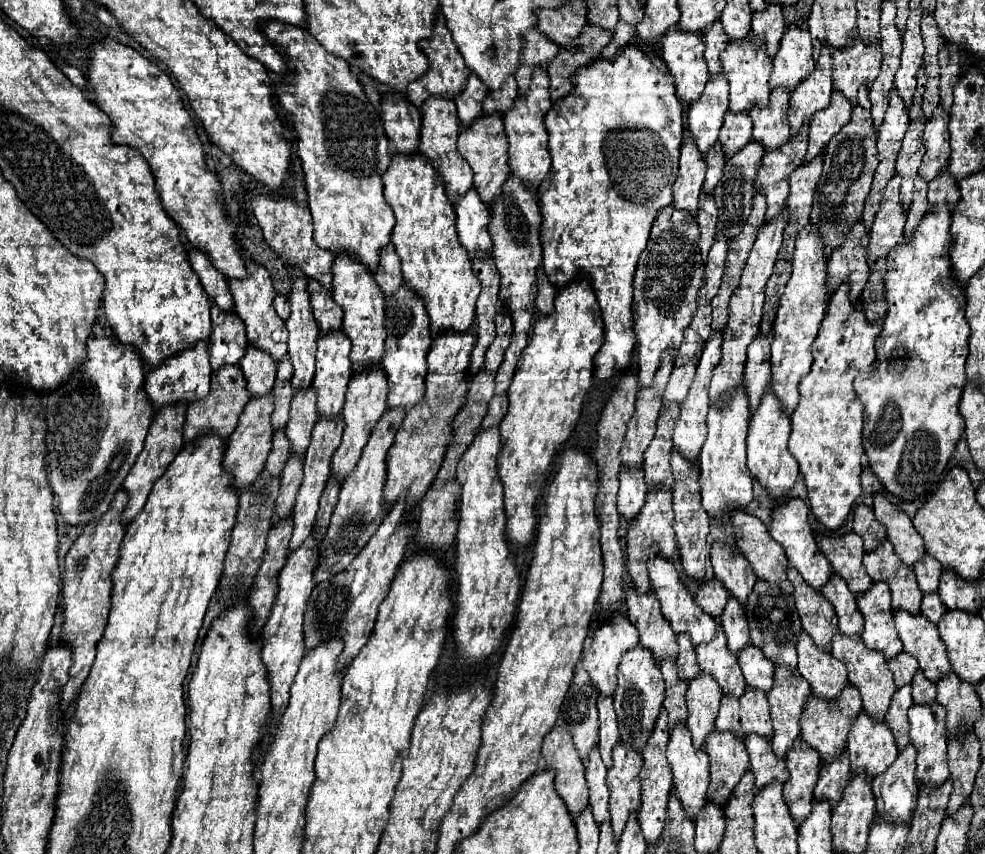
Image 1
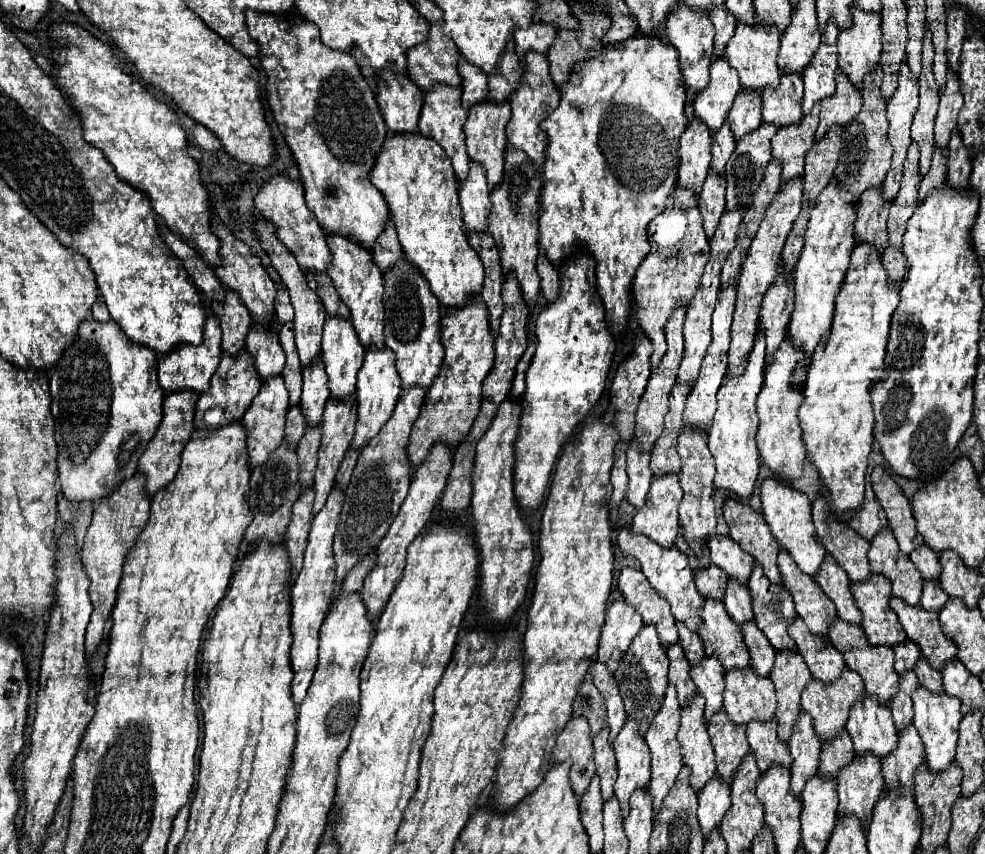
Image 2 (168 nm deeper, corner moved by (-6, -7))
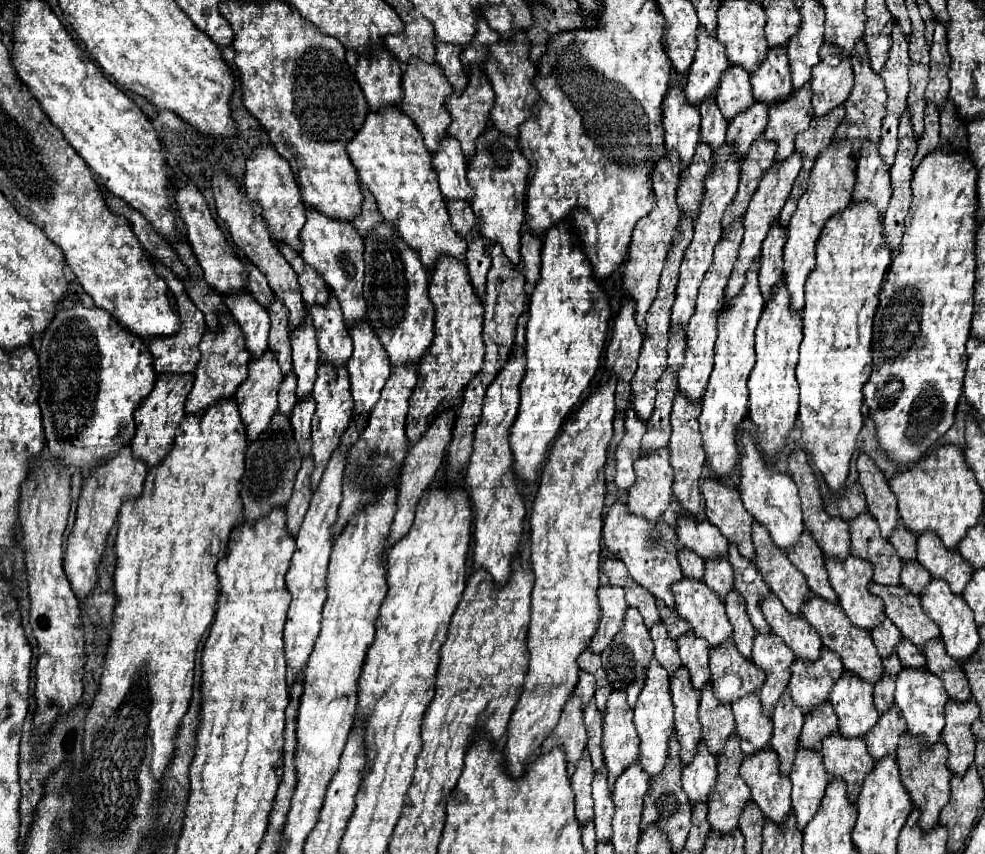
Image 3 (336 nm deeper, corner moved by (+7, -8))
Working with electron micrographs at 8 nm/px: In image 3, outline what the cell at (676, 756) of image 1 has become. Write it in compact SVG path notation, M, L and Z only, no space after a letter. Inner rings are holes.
M680 668L670 678L670 694L674 702L674 724L676 724L676 736L682 746L680 760L684 766L688 766L694 760L696 748L700 744L700 722L698 722L698 700L700 692L692 688L690 674L686 668Z

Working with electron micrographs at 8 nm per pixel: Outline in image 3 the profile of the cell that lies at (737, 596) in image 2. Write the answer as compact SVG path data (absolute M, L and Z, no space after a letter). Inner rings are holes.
M708 560L706 562L706 586L722 600L734 590L734 572L728 560Z

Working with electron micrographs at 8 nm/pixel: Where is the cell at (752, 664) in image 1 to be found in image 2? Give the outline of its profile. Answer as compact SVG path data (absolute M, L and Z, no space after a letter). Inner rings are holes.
M755 621L747 623L747 627L741 627L741 631L745 635L745 643L751 653L751 667L761 677L769 677L769 671L775 661L775 647L767 643L767 637L755 627Z

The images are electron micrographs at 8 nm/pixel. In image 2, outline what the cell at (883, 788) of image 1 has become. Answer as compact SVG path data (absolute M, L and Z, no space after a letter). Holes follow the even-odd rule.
M913 723L899 731L899 743L887 759L881 759L881 769L885 777L885 785L889 791L897 787L905 787L913 791L913 775L917 767L925 759L923 741L919 739L919 731L915 731Z

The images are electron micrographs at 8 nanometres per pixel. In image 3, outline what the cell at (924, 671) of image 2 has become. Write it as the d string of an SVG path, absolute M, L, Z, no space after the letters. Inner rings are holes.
M902 638L902 644L898 646L898 658L904 668L924 668L926 666L924 654L918 648L914 648L914 644L910 644L906 638Z

